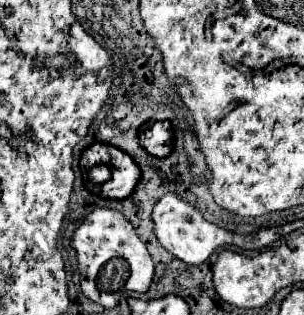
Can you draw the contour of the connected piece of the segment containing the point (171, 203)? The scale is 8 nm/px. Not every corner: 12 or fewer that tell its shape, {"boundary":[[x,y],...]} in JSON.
{"boundary":[[177,194],[155,204],[159,244],[201,266],[219,246],[255,250],[277,228],[239,236],[207,222]]}

